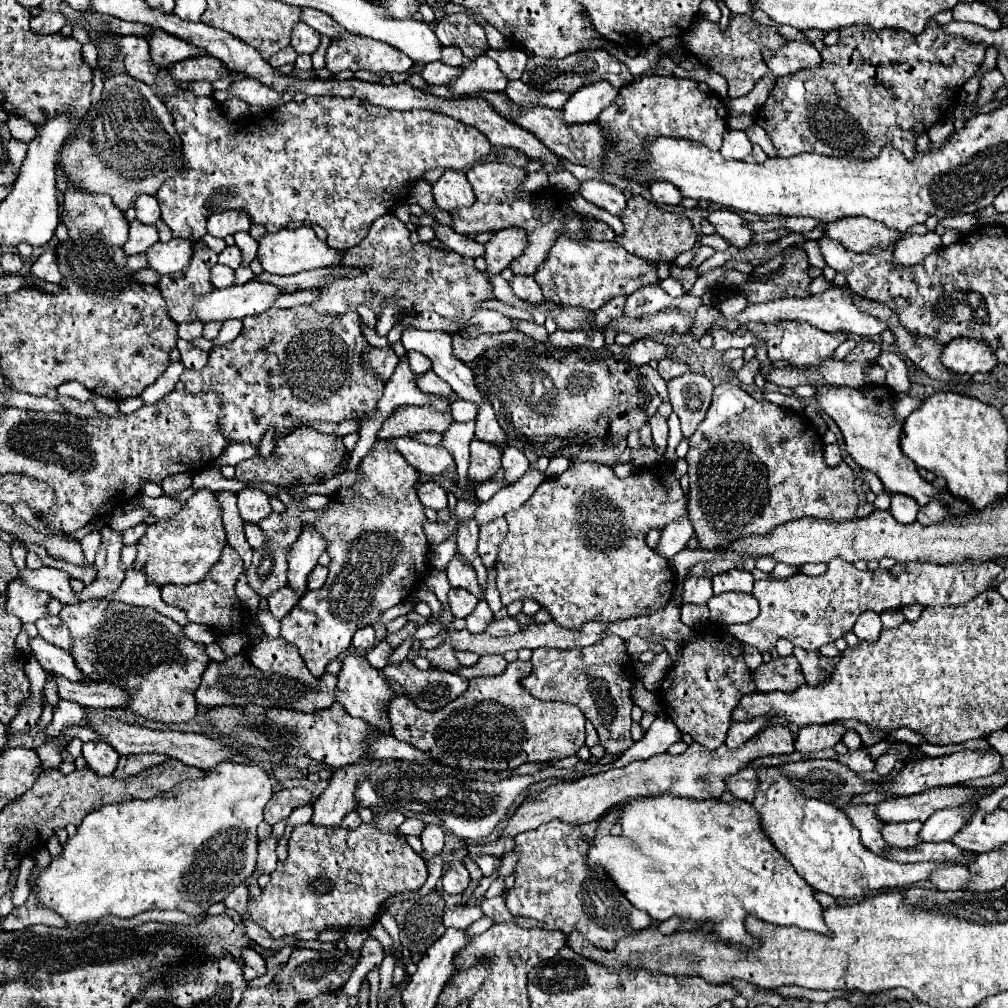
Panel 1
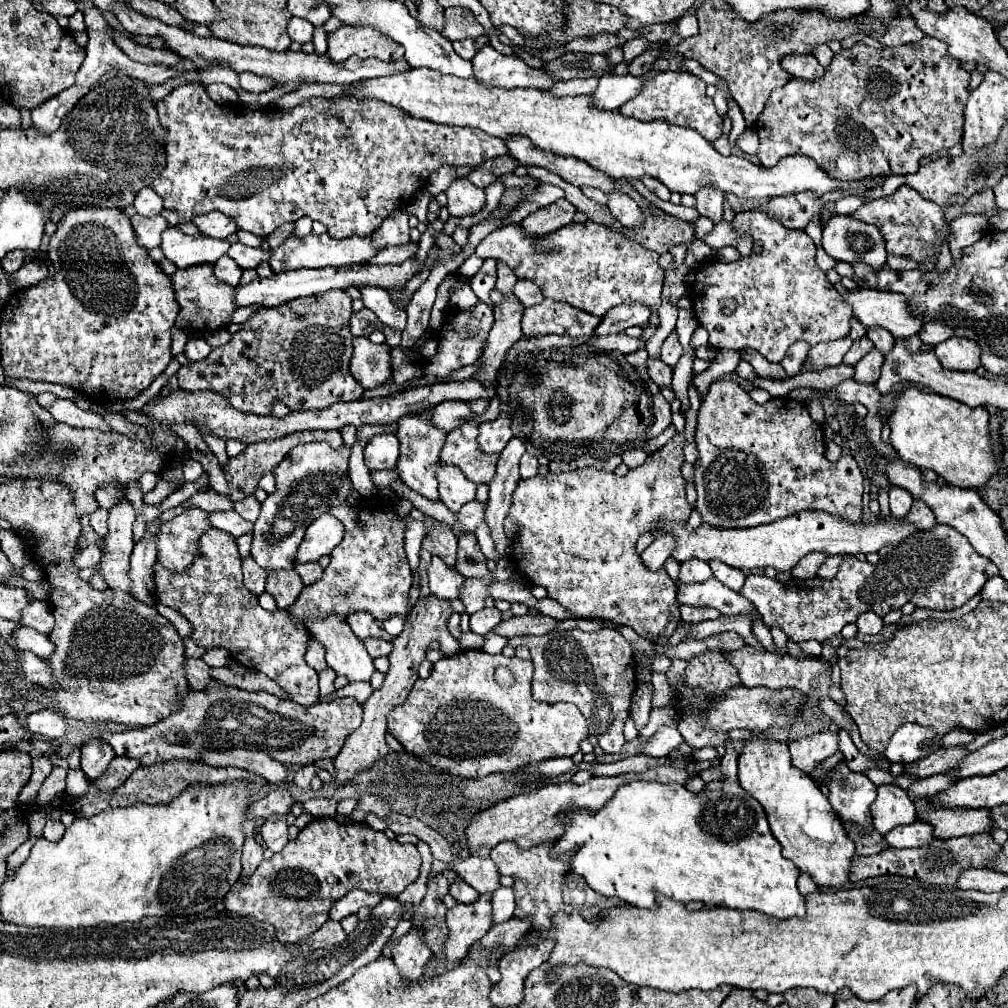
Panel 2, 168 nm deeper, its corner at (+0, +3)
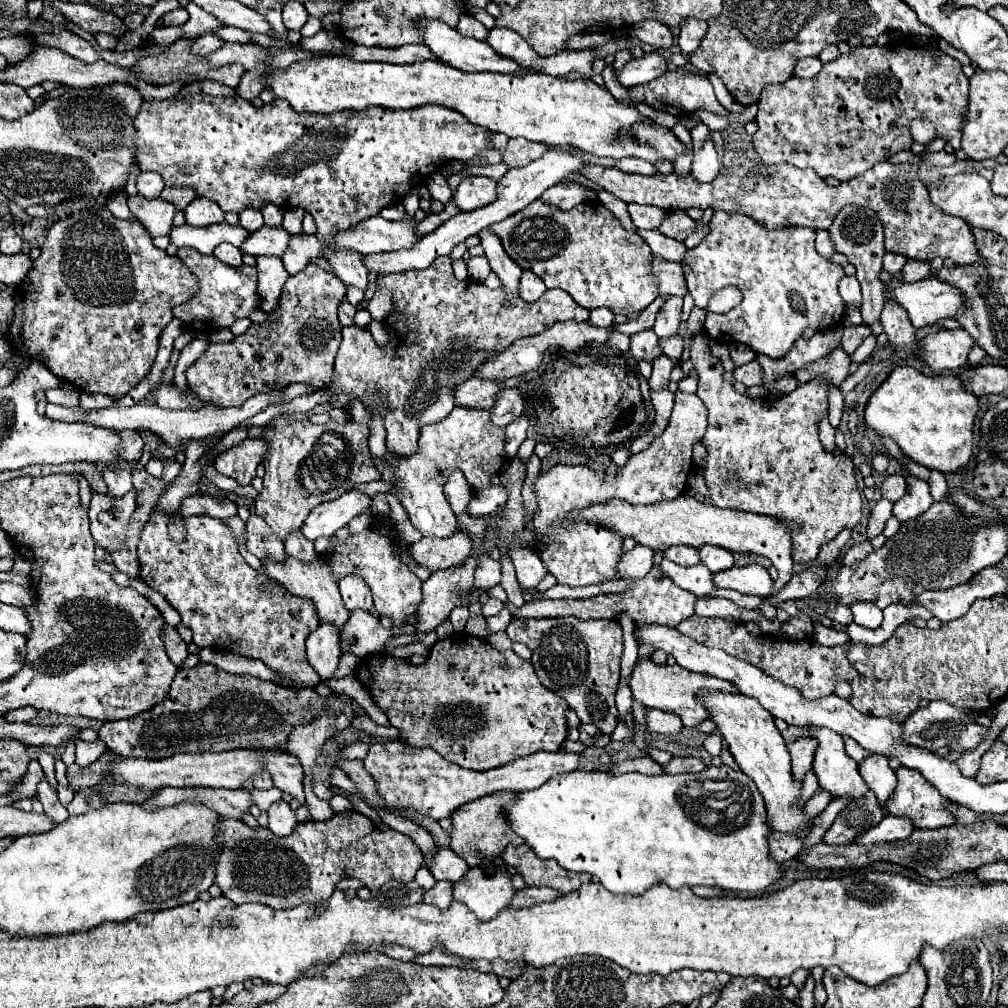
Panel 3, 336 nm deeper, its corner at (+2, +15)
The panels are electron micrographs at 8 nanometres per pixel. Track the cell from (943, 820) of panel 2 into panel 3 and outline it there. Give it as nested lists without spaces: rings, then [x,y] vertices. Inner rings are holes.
[[[899,767],[895,773],[897,773],[897,787],[889,795],[889,801],[885,803],[885,815],[907,817],[919,829],[923,829],[923,827],[927,827],[927,829],[939,829],[939,827],[955,823],[955,817],[945,807],[949,801],[945,797],[939,797],[937,789],[933,789],[933,785],[929,785],[919,771],[907,769],[907,767]]]

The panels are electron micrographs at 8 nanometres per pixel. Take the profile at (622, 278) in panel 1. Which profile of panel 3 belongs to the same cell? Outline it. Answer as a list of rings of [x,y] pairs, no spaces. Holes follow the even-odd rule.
[[[533,201],[529,209],[521,209],[489,229],[501,237],[507,255],[521,269],[539,275],[547,289],[561,287],[589,311],[607,307],[621,315],[641,313],[657,297],[649,245],[637,233],[625,231],[601,203],[581,203],[571,211],[561,211],[545,201]]]

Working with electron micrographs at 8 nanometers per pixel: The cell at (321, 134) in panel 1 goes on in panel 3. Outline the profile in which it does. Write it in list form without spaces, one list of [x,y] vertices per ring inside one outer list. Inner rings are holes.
[[[197,93],[197,95],[187,95],[185,99],[165,99],[165,101],[145,101],[137,113],[137,117],[133,119],[137,137],[135,137],[135,145],[137,145],[137,165],[141,171],[155,171],[165,179],[165,185],[189,185],[197,191],[199,197],[207,197],[213,199],[215,203],[219,203],[219,207],[223,211],[233,211],[239,213],[245,207],[255,207],[261,209],[267,203],[275,203],[279,207],[301,207],[307,213],[311,213],[315,217],[315,225],[317,225],[317,239],[331,243],[333,237],[339,231],[345,231],[353,225],[357,225],[359,221],[365,221],[373,215],[377,215],[383,207],[399,203],[409,191],[413,191],[415,187],[423,185],[427,181],[429,175],[441,171],[449,161],[471,161],[475,155],[479,155],[491,141],[489,141],[489,131],[487,129],[479,129],[477,125],[465,121],[465,117],[461,117],[461,113],[453,111],[453,109],[445,109],[441,105],[423,105],[423,107],[415,107],[415,109],[405,109],[405,111],[395,111],[395,109],[383,109],[383,107],[367,107],[363,111],[337,111],[337,113],[329,113],[329,115],[307,115],[307,113],[297,113],[291,109],[291,105],[285,99],[275,99],[269,105],[263,105],[261,109],[255,109],[249,101],[241,99],[239,95],[233,97],[211,97],[205,93]]]

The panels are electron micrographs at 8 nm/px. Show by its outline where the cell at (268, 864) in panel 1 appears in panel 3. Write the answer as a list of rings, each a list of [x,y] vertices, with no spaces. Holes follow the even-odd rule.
[[[283,799],[275,801],[269,809],[269,829],[273,829],[275,835],[283,837],[289,835],[295,825],[297,825],[297,817],[295,811],[289,807],[289,803]]]

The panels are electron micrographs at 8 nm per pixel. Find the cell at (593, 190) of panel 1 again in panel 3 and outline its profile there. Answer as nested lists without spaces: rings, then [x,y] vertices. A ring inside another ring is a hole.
[[[629,203],[629,215],[631,215],[635,227],[639,227],[639,229],[657,229],[661,225],[661,221],[665,219],[667,211],[651,207],[651,205]]]

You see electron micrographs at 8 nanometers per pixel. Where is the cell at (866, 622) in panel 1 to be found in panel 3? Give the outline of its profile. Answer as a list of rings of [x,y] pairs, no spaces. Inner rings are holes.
[[[855,601],[851,605],[851,611],[855,617],[855,623],[861,627],[867,627],[867,629],[877,629],[883,621],[883,611],[869,601],[863,601],[863,603]]]

